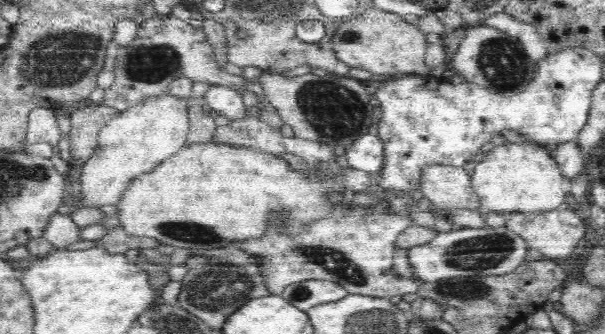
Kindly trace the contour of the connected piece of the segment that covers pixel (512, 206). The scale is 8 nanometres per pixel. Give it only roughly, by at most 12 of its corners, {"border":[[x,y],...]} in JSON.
{"border":[[543,145],[495,146],[471,185],[491,214],[543,213],[567,180]]}

